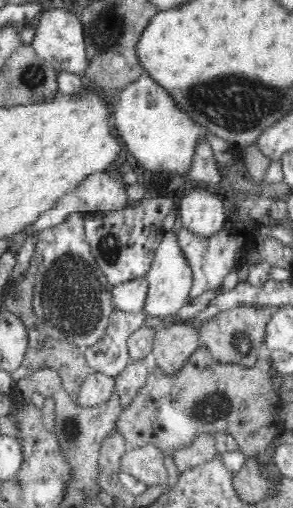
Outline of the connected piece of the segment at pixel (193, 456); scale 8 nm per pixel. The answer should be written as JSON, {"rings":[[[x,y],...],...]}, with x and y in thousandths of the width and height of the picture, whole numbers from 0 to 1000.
{"rings":[[[679,856],[645,880],[611,884],[590,896],[590,917],[604,929],[625,929],[744,902],[730,858]]]}

